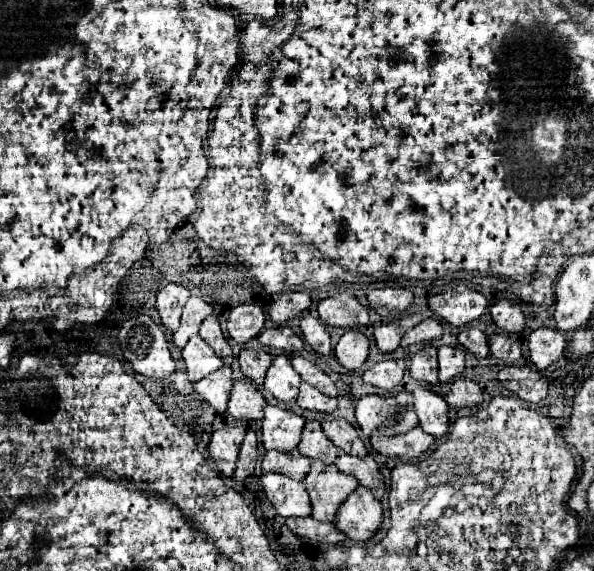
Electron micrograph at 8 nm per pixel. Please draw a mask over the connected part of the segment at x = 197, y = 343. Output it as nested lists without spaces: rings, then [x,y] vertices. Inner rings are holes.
[[[199,334],[191,336],[191,340],[183,348],[183,360],[187,364],[187,374],[191,382],[197,382],[223,366],[223,360],[205,344]]]

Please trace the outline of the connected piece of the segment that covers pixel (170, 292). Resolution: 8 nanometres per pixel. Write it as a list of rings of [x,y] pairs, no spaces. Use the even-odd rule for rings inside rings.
[[[167,284],[159,294],[157,294],[157,312],[161,316],[163,326],[169,332],[175,332],[179,328],[179,318],[181,318],[181,310],[185,306],[185,302],[189,300],[191,292],[185,286],[179,284]]]

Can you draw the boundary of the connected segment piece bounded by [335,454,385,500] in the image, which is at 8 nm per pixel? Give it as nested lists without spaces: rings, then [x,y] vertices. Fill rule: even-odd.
[[[341,454],[337,460],[335,460],[335,466],[341,470],[341,472],[351,472],[361,486],[369,488],[371,494],[381,500],[383,494],[385,494],[385,482],[383,482],[383,476],[381,476],[381,470],[377,464],[369,464],[367,460],[363,458],[357,458],[357,456],[349,456],[349,454]]]

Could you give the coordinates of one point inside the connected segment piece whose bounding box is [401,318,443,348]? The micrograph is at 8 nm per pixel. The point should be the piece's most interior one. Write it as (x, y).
(429, 329)

